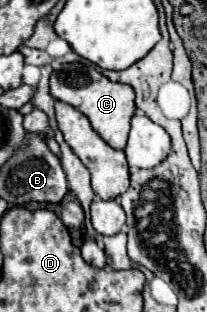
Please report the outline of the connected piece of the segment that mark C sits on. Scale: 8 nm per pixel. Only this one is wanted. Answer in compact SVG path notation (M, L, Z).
M70 63L64 65L60 71L54 71L50 77L50 93L64 103L70 103L78 111L82 111L94 131L114 149L124 149L128 141L128 131L130 131L130 119L134 117L136 103L134 103L134 89L124 83L114 83L108 77L104 77L92 63Z

